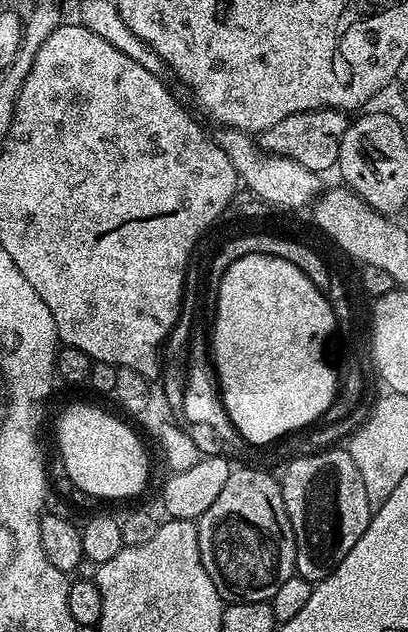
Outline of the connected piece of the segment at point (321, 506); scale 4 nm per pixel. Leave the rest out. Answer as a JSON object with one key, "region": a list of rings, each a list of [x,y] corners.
{"region":[[[326,448],[316,454],[302,454],[292,460],[294,462],[286,468],[285,475],[280,475],[279,481],[283,492],[283,504],[287,508],[287,516],[291,520],[291,528],[293,529],[295,544],[297,545],[297,568],[295,574],[296,577],[316,584],[327,576],[331,576],[331,572],[337,570],[337,565],[347,556],[347,552],[351,552],[351,548],[355,548],[355,544],[359,544],[359,536],[363,536],[363,532],[367,532],[367,524],[371,517],[371,507],[367,500],[367,488],[363,488],[363,476],[359,476],[359,468],[355,468],[355,460],[351,460],[348,449]]]}

